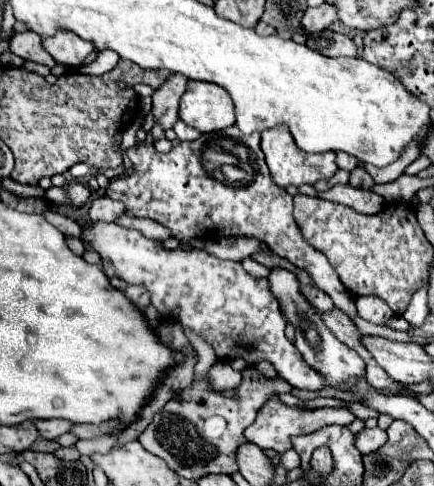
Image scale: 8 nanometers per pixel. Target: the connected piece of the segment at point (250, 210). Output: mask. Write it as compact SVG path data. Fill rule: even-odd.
M200 137L196 141L182 141L178 145L174 145L168 153L158 153L154 149L154 145L150 141L144 141L140 143L138 147L132 147L126 151L126 155L130 157L132 161L132 173L126 175L126 177L118 177L118 179L112 179L108 189L106 189L106 195L110 199L116 199L116 201L122 201L126 211L132 213L134 217L148 217L148 219L154 219L158 221L160 225L168 227L170 233L180 239L182 243L194 239L194 237L200 237L200 239L218 239L218 237L232 237L232 235L242 235L242 237L256 237L260 241L264 241L276 255L280 257L286 257L290 263L294 263L296 267L304 269L310 273L310 277L314 279L314 283L326 291L334 305L342 311L346 311L346 315L354 317L356 315L356 305L354 305L354 297L346 291L346 287L342 285L342 281L338 279L334 267L330 267L328 259L318 253L314 247L310 247L304 237L300 235L300 229L296 225L296 221L292 219L292 197L282 189L278 187L274 181L272 181L272 175L268 171L268 165L266 161L260 161L256 159L256 163L260 165L260 173L254 175L254 179L246 185L226 185L218 179L214 179L212 175L208 175L208 171L204 169L202 165L202 145L200 145Z

